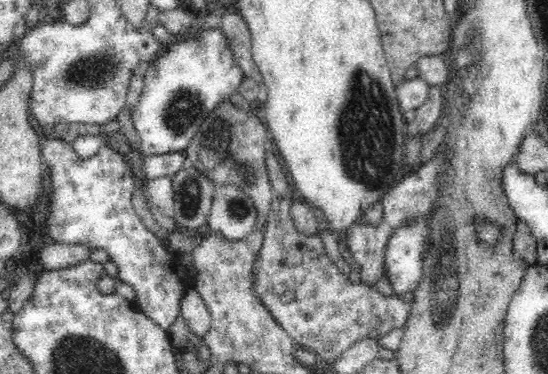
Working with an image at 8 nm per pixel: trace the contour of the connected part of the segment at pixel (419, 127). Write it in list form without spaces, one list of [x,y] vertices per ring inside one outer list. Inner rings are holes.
[[[430,86],[428,100],[415,109],[416,118],[412,122],[406,123],[407,139],[415,134],[434,130],[434,127],[443,122],[443,109],[444,95],[442,96],[442,87]]]

